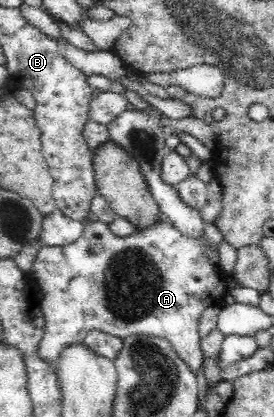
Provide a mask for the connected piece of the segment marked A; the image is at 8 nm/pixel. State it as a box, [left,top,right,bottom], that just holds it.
[31,219,229,372]

